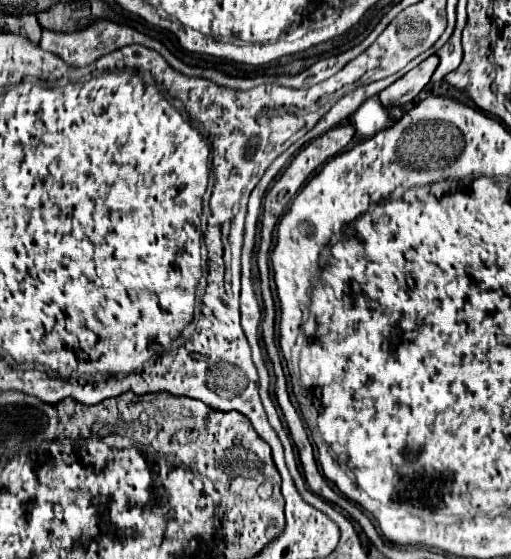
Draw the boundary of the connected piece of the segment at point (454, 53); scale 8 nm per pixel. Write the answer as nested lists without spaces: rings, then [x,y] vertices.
[[[456,27],[454,29],[454,33],[452,33],[452,37],[448,39],[448,43],[442,47],[442,49],[438,49],[438,59],[440,59],[440,65],[436,67],[436,71],[434,71],[434,75],[432,75],[432,81],[436,83],[436,81],[442,81],[444,79],[444,75],[448,75],[450,71],[454,71],[458,65],[460,65],[460,61],[462,61],[462,43],[460,43],[460,39],[462,39],[462,29],[464,27]]]

